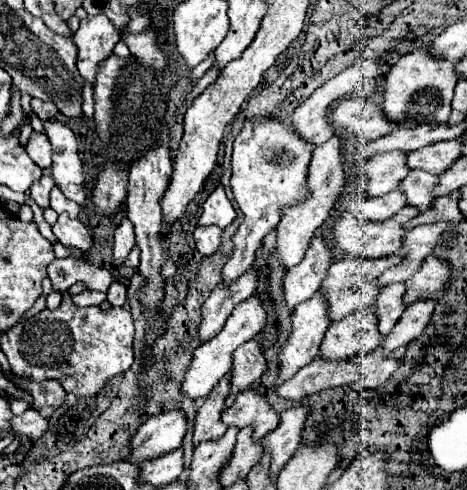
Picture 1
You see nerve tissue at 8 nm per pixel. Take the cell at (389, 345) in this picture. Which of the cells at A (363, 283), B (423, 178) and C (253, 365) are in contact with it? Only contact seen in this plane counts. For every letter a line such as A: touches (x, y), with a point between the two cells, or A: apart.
A: apart
B: apart
C: apart

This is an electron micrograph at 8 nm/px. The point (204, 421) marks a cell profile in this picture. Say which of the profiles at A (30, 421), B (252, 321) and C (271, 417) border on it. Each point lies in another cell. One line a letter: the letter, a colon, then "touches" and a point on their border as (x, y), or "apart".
A: apart
B: touches (216, 383)
C: touches (221, 420)

